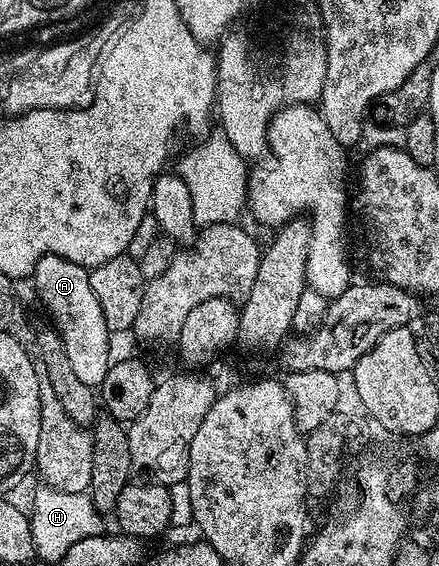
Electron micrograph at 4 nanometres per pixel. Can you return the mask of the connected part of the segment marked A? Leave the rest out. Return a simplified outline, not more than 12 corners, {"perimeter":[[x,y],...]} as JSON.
{"perimeter":[[41,257],[33,281],[67,357],[94,388],[111,331],[89,270]]}

